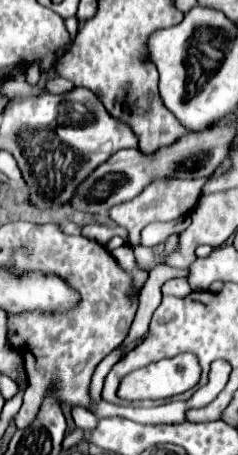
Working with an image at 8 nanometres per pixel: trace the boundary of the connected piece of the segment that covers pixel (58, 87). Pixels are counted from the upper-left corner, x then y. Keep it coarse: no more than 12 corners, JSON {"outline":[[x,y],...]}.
{"outline":[[50,78],[46,90],[54,94],[68,92],[74,88],[72,82],[60,78]]}

